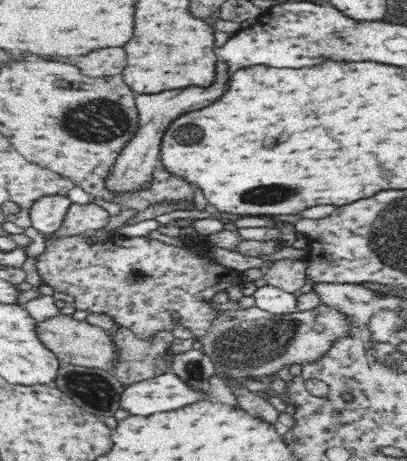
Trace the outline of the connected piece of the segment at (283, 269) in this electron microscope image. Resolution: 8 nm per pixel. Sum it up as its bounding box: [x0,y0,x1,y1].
[264,260,306,292]

